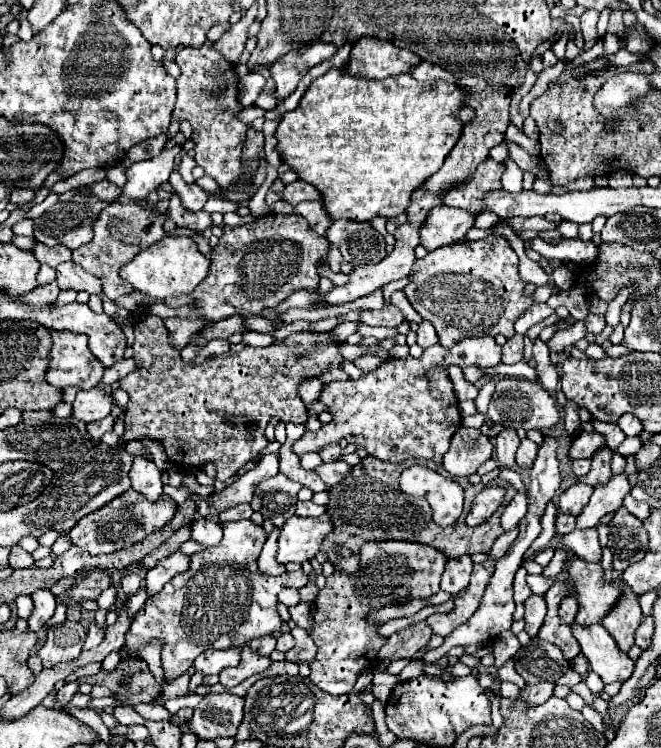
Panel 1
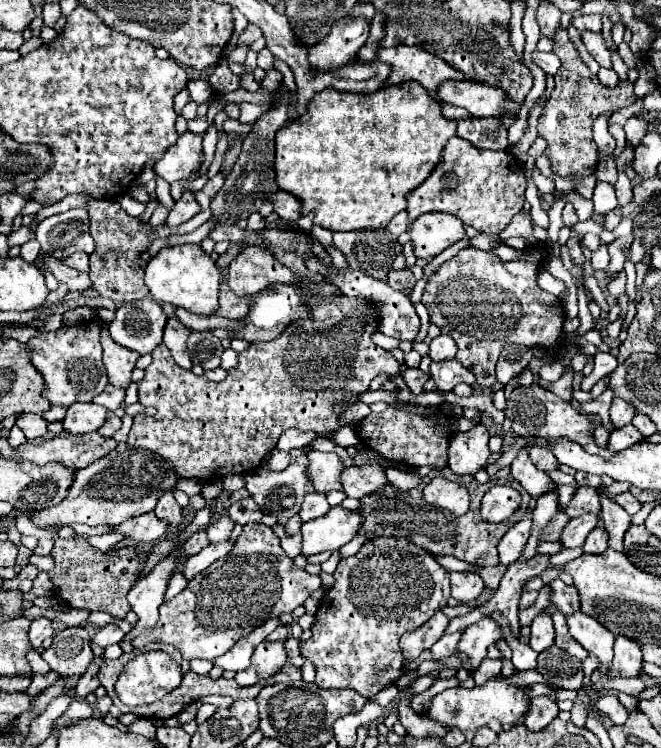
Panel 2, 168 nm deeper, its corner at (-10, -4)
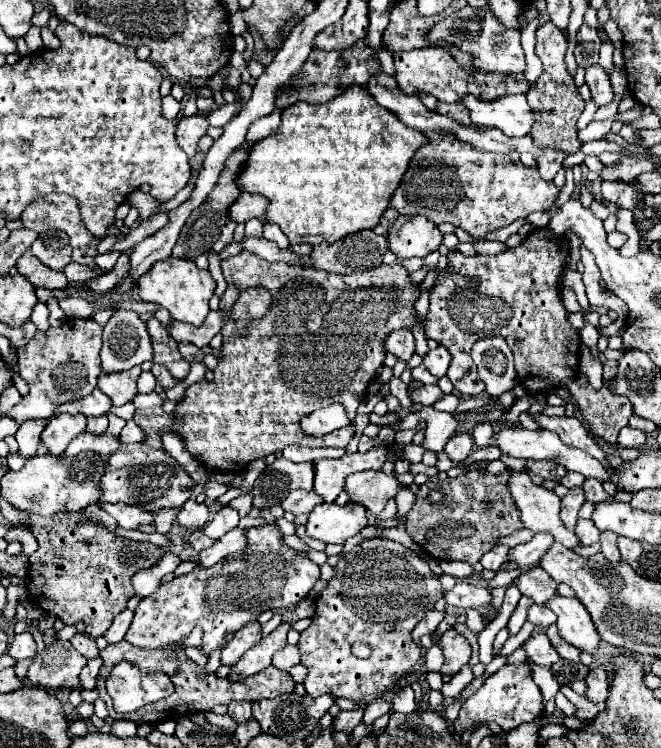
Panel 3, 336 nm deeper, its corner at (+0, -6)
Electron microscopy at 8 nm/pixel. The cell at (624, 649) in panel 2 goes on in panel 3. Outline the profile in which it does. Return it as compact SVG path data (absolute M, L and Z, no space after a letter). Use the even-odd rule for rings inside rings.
M594 668L588 676L586 676L586 684L588 684L588 690L586 690L586 698L592 700L592 702L604 702L608 698L608 688L610 688L610 682L608 682L608 672L606 668Z

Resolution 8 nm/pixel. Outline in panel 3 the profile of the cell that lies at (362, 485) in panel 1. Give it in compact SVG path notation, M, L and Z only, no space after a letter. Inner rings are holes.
M470 470L458 478L428 481L416 492L416 504L406 518L406 530L410 538L438 562L462 560L472 566L478 564L498 538L524 528L514 498L508 490L510 476L512 474L508 470L500 474ZM432 490L442 492L442 502L432 504L428 500Z

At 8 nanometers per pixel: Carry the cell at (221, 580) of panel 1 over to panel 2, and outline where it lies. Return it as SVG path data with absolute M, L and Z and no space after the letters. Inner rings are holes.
M250 522L242 528L232 552L210 564L180 594L164 602L158 626L136 636L132 646L142 648L148 642L166 642L176 646L188 662L196 658L214 660L266 620L302 606L318 588L316 582L320 582L320 576L294 568L272 528Z

